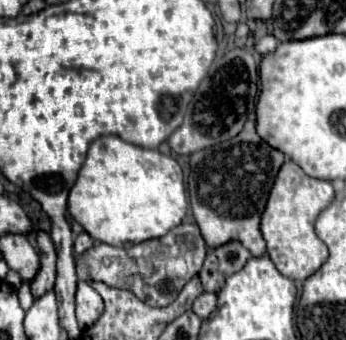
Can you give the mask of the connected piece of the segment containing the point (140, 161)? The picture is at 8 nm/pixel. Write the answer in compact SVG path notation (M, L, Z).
M105 135L95 139L89 145L87 159L79 171L79 177L69 193L67 205L71 217L83 225L83 229L99 243L107 245L125 245L125 243L143 243L149 239L163 237L167 231L177 227L187 215L189 203L183 187L183 171L179 163L163 155L157 149L143 149L133 143L123 141L117 135Z

